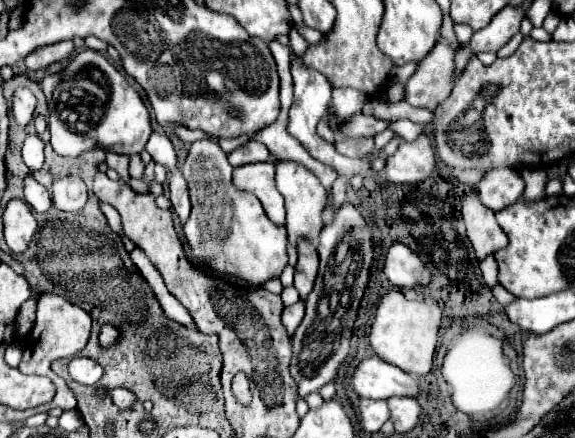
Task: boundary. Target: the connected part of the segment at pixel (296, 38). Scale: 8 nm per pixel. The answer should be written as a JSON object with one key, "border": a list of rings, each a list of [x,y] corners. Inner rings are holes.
{"border":[[[295,27],[290,30],[289,42],[291,49],[297,56],[301,56],[309,47],[309,43],[300,36]]]}

